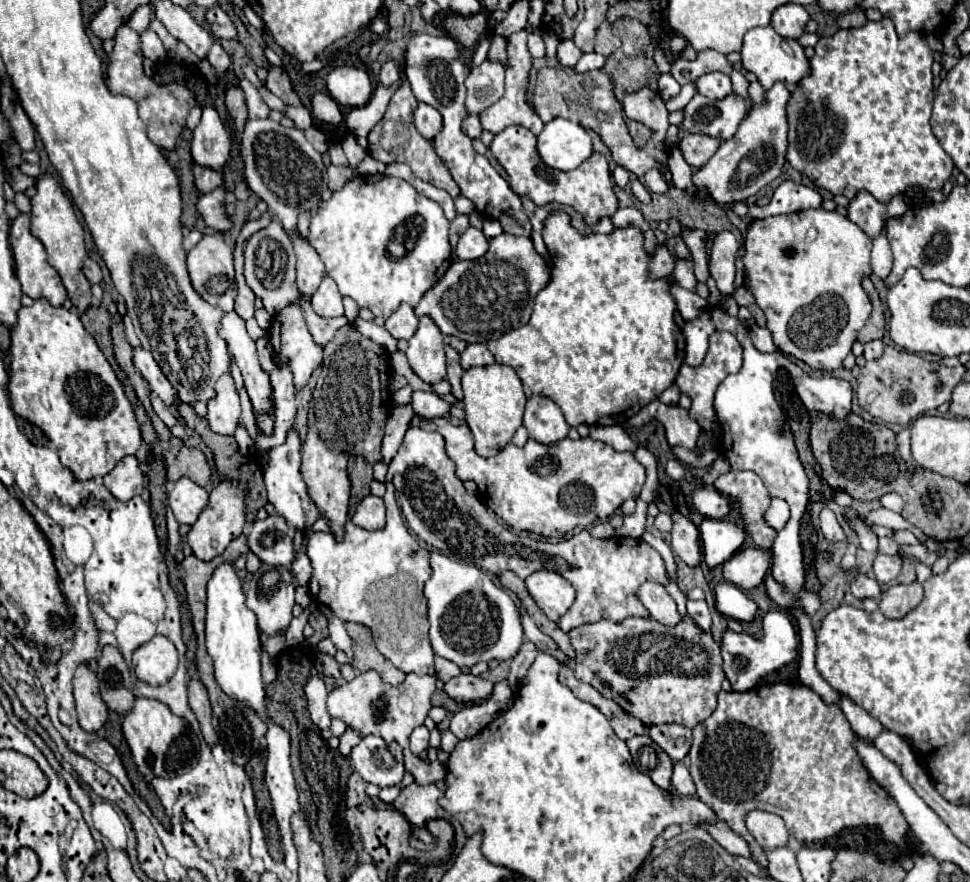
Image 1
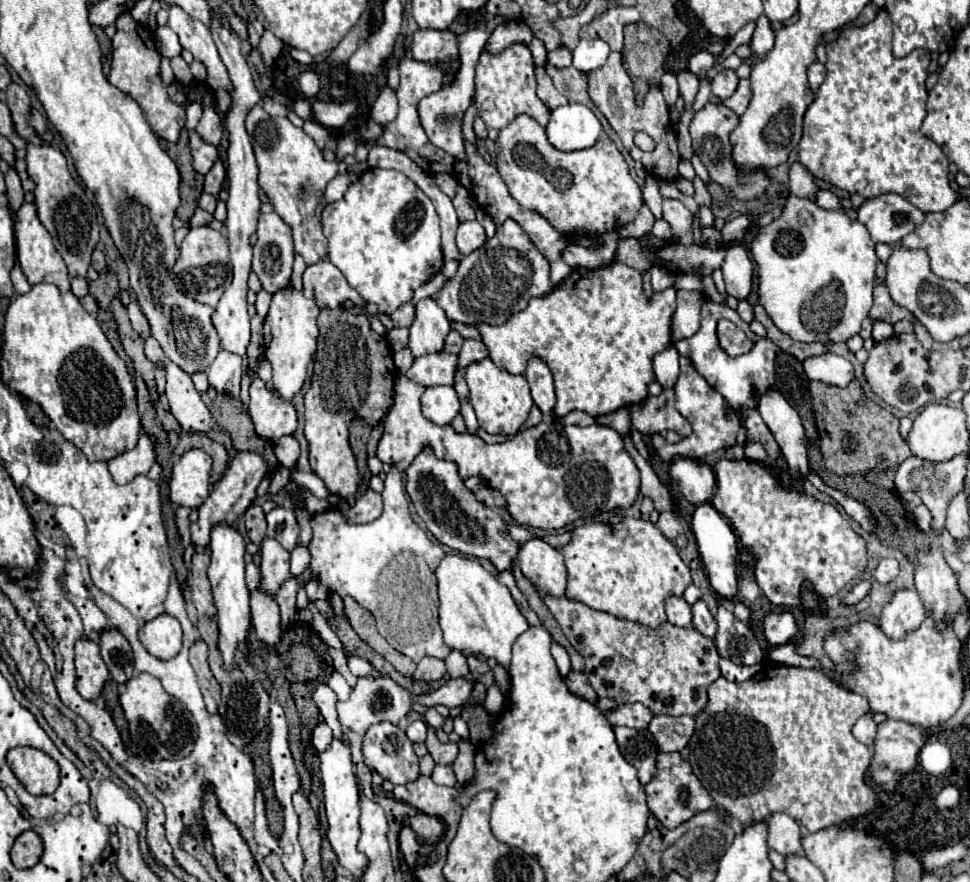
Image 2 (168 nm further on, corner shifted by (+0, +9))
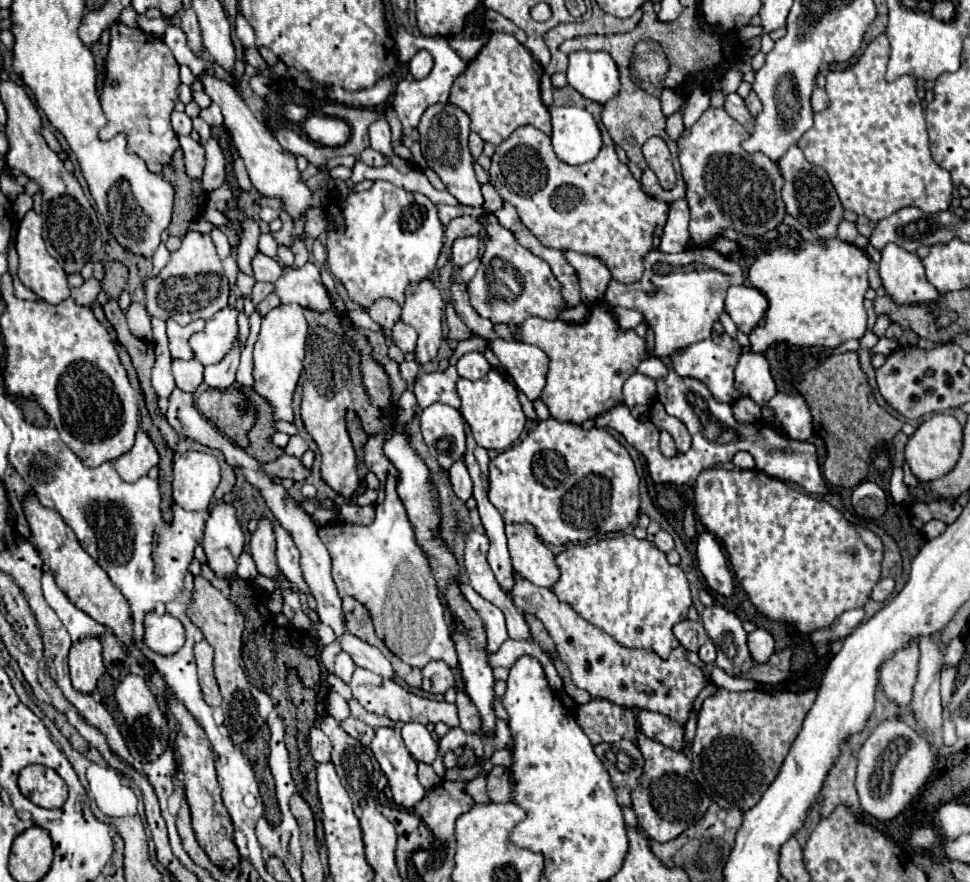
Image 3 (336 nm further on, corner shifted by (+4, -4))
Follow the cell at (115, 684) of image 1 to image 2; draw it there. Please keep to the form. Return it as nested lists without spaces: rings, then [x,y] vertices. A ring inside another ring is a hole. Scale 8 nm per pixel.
[[[106,629],[100,635],[100,647],[102,659],[106,661],[112,679],[116,683],[126,683],[126,679],[130,679],[134,673],[132,647],[128,639],[118,629]]]

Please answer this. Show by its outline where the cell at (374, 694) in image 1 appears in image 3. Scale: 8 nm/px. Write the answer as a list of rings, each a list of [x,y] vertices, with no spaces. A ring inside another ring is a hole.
[[[434,660],[422,668],[422,690],[444,694],[454,686],[454,670],[450,670],[444,662]]]

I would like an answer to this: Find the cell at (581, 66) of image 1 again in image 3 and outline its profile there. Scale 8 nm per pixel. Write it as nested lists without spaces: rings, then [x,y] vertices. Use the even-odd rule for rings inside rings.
[[[580,50],[568,56],[568,84],[582,96],[604,104],[618,92],[618,68],[608,52]]]

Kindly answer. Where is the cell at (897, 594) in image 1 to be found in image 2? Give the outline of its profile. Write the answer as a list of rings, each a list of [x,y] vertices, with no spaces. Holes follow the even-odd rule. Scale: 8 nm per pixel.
[[[900,589],[884,607],[880,629],[886,633],[888,639],[904,639],[908,633],[916,631],[924,619],[926,611],[922,611],[922,601],[918,599],[918,593],[910,589]]]

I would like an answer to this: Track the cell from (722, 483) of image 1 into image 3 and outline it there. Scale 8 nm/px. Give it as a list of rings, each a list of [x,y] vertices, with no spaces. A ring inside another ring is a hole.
[[[738,468],[704,470],[698,476],[694,492],[700,522],[724,544],[736,580],[752,604],[772,620],[792,622],[800,632],[810,634],[818,628],[830,626],[844,610],[864,606],[874,584],[880,580],[880,538],[862,526],[850,524],[842,512],[824,500],[796,492],[764,472]]]

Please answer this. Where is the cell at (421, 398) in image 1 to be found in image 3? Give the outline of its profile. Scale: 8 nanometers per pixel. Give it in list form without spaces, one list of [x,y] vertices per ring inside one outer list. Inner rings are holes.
[[[436,402],[436,404],[422,410],[422,414],[420,414],[420,430],[422,430],[424,442],[426,442],[428,450],[430,450],[430,454],[438,460],[440,468],[448,470],[452,466],[452,462],[456,462],[456,460],[460,460],[464,456],[464,450],[466,450],[464,438],[466,436],[464,436],[464,418],[462,418],[460,410]]]

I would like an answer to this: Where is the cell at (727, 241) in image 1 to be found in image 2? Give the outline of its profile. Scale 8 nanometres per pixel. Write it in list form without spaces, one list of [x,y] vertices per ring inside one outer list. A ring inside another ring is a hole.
[[[740,245],[728,247],[726,263],[722,265],[726,291],[736,299],[748,299],[752,291],[752,277],[754,277],[754,263],[750,261],[748,253]]]

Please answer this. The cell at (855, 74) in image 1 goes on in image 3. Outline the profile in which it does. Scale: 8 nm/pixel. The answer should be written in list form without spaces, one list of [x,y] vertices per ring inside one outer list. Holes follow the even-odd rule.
[[[880,34],[866,46],[864,54],[854,64],[828,72],[826,92],[830,96],[830,104],[814,116],[814,126],[798,140],[798,148],[802,148],[810,164],[824,168],[830,176],[842,206],[856,214],[864,214],[870,222],[878,222],[906,206],[920,208],[926,214],[944,212],[952,198],[950,174],[930,156],[924,110],[916,94],[916,78],[902,76],[894,82],[886,82],[884,68],[888,64],[888,52],[888,38]]]

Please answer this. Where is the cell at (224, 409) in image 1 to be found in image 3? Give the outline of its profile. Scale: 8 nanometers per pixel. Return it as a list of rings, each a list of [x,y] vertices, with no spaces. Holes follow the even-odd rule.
[[[236,342],[234,348],[224,356],[222,362],[206,366],[204,370],[204,382],[210,388],[230,388],[234,384],[234,374],[240,360],[240,344]]]

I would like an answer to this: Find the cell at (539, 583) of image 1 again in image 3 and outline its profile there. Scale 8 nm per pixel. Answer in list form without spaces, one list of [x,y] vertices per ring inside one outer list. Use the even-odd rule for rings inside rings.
[[[508,524],[506,536],[514,572],[532,584],[552,590],[560,572],[554,554],[536,536],[534,528],[528,524]]]

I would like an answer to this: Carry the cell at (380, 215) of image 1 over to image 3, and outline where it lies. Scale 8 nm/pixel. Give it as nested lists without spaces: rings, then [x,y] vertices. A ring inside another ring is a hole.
[[[376,180],[370,190],[348,194],[342,224],[326,230],[328,266],[354,304],[368,310],[376,300],[392,298],[402,306],[406,288],[434,270],[442,236],[436,206],[426,196]]]

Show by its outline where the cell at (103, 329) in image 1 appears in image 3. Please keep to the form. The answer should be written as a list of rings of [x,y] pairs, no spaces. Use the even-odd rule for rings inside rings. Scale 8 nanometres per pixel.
[[[106,262],[106,276],[102,280],[102,290],[108,294],[108,298],[118,298],[126,290],[128,282],[128,268],[120,262]]]

